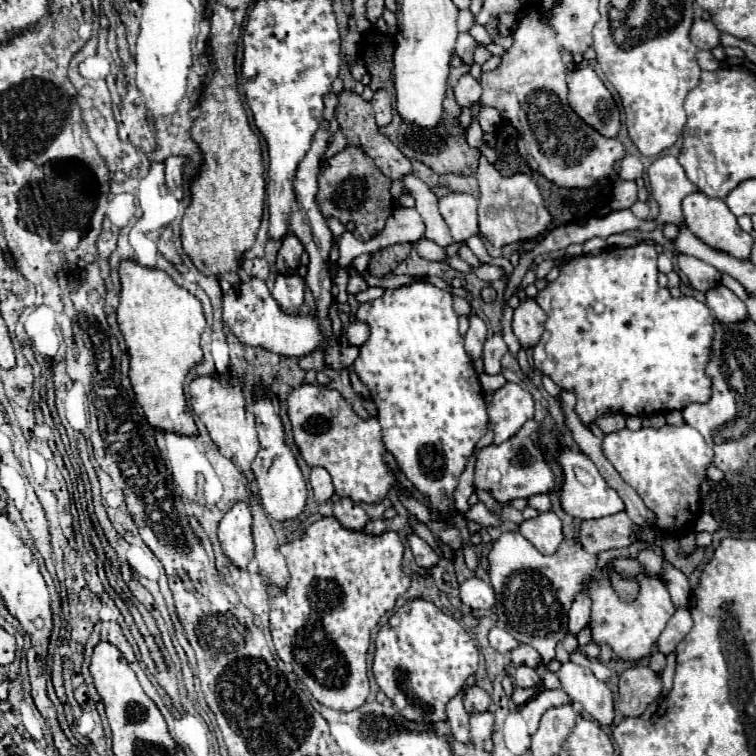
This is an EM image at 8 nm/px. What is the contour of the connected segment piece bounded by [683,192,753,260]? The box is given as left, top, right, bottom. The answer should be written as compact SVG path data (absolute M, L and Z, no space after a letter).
M701 192L691 194L691 198L683 200L683 214L685 214L685 226L699 238L703 240L707 246L719 250L719 252L727 252L731 256L735 256L737 260L749 260L751 258L751 246L753 246L753 238L747 232L741 232L735 214L727 208L727 204L723 200L717 198L709 198Z

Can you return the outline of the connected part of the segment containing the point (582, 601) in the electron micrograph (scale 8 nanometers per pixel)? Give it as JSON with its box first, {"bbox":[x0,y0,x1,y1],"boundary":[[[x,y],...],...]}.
{"bbox":[569,594,591,636],"boundary":[[[579,594],[569,610],[569,634],[577,636],[589,624],[589,612],[591,600],[587,598],[587,594]]]}

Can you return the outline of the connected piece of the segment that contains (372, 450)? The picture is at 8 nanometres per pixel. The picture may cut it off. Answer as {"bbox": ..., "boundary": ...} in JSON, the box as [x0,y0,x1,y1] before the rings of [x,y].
{"bbox":[287,384,409,504],"boundary":[[[301,384],[287,396],[287,412],[301,456],[309,466],[321,466],[331,474],[337,496],[347,496],[357,504],[379,504],[391,488],[409,494],[383,460],[385,446],[377,418],[359,418],[341,392],[327,386]]]}

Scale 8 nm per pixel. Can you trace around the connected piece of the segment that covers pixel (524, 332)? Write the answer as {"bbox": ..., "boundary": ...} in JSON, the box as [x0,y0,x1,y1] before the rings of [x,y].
{"bbox":[513,298,547,346],"boundary":[[[525,298],[513,314],[513,332],[521,346],[535,346],[543,334],[543,324],[547,314],[535,302],[535,298]]]}

